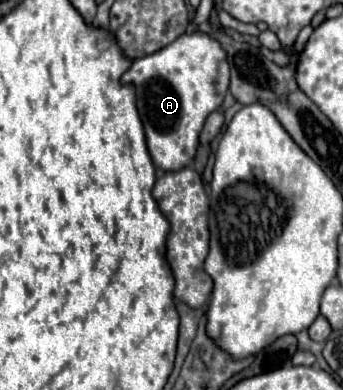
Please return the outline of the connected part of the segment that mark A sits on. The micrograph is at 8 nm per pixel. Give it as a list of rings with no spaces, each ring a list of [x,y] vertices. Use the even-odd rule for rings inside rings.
[[[203,32],[183,34],[159,52],[137,58],[121,80],[135,84],[137,108],[153,164],[165,172],[193,164],[203,124],[221,106],[229,88],[229,64],[221,44]]]

